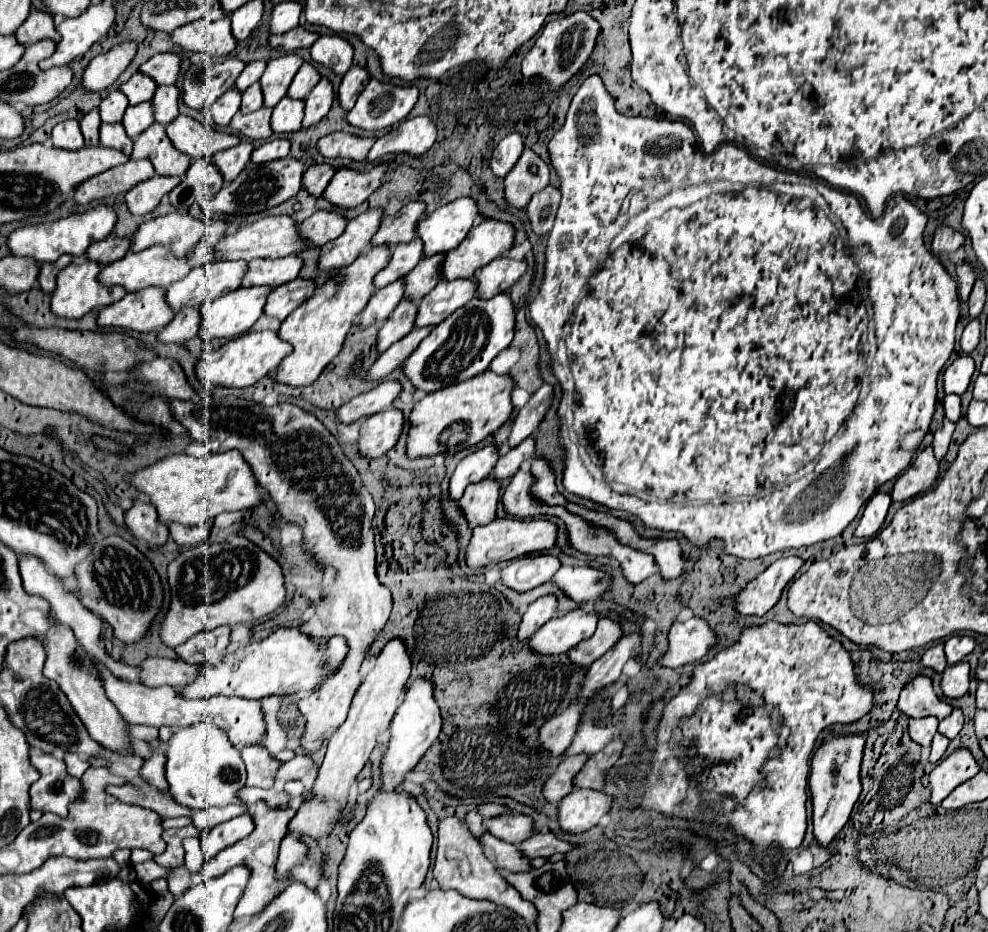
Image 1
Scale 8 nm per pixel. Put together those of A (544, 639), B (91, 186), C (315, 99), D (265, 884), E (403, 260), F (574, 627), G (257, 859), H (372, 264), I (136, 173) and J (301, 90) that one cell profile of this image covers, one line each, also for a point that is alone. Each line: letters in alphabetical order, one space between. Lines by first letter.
A F
B I
C
D G
E
H
J

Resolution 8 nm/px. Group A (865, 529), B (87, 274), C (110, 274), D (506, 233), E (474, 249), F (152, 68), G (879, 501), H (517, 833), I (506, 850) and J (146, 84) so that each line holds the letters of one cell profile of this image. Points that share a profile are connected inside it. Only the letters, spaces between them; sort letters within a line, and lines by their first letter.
A G
B
C
D E
F
H
I
J

